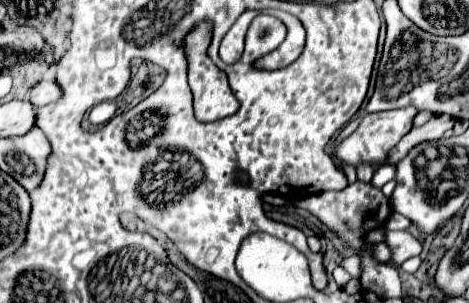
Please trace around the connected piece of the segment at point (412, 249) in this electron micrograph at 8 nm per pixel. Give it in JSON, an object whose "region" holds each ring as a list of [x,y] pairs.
{"region":[[[385,230],[385,244],[391,250],[391,264],[395,268],[399,268],[407,258],[417,256],[421,252],[421,244],[415,236],[411,236],[409,232],[389,232]]]}

